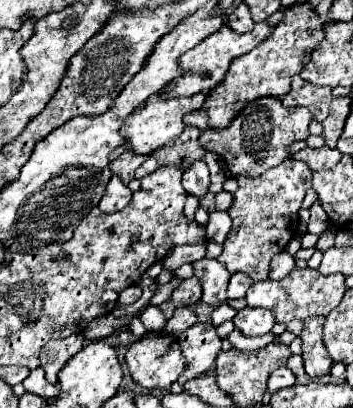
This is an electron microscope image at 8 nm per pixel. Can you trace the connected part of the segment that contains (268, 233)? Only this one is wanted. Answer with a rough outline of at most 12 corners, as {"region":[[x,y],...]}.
{"region":[[287,157],[237,179],[217,259],[267,279],[299,229],[311,171]]}

